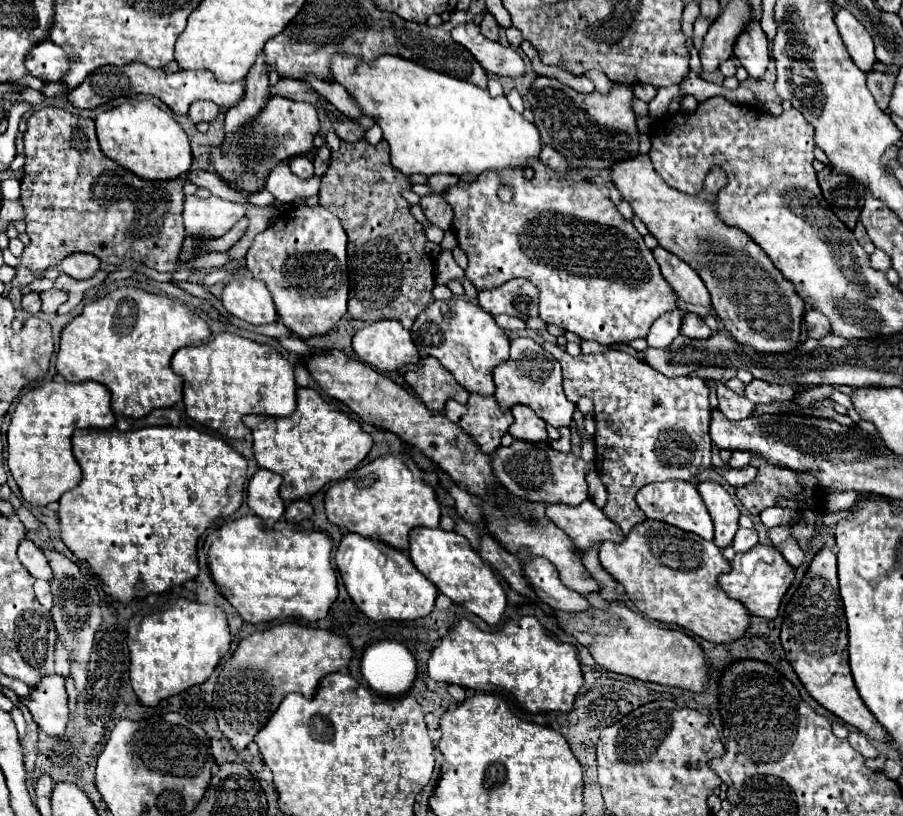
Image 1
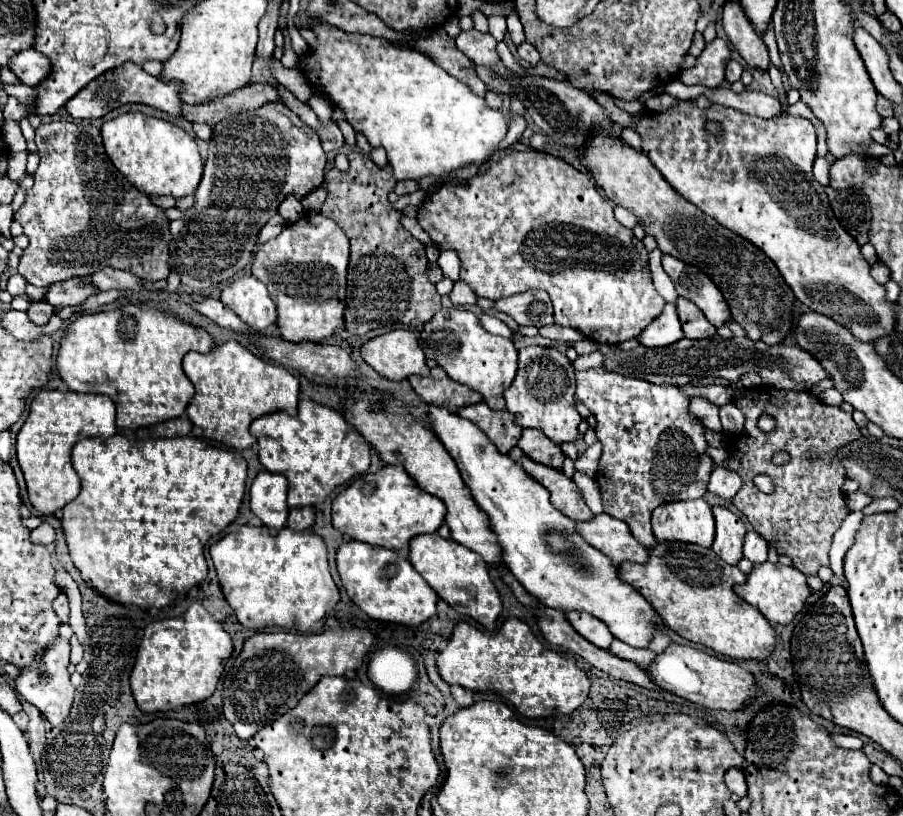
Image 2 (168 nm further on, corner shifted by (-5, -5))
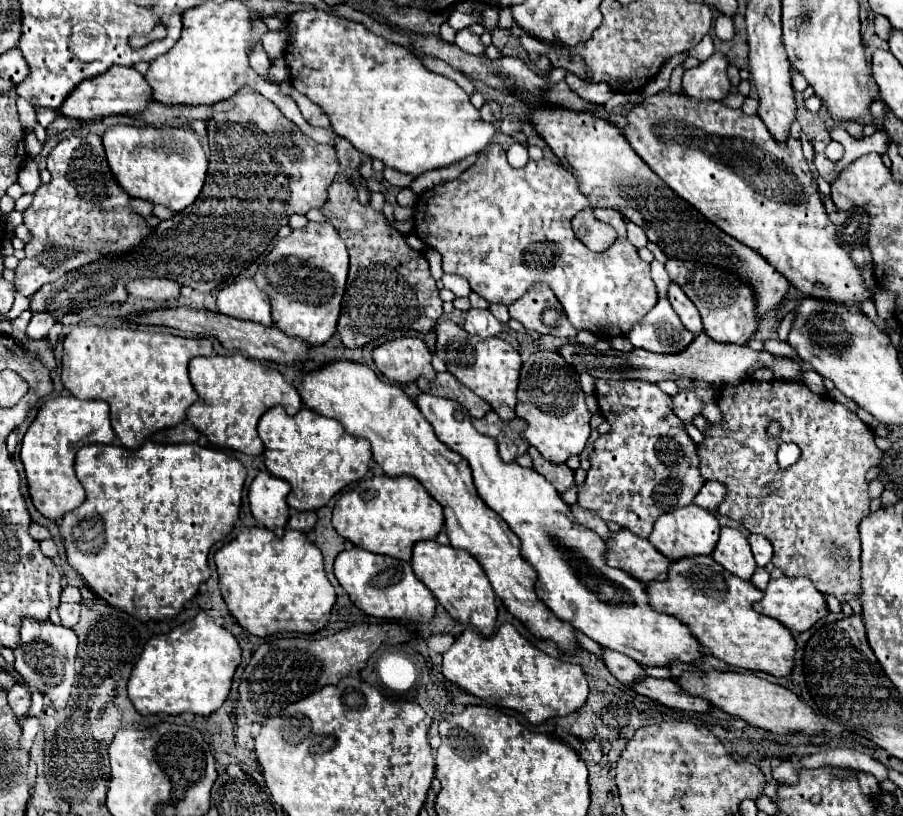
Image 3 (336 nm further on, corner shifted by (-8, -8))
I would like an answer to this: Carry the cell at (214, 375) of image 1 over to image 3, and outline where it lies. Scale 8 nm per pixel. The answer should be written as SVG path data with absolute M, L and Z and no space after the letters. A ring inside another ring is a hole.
M210 355L196 357L190 361L190 381L198 393L198 401L188 407L188 421L208 437L212 445L230 447L244 455L260 455L264 451L263 442L256 433L260 417L274 405L282 405L290 415L302 409L302 399L298 391L286 383L286 379L256 359L236 355Z

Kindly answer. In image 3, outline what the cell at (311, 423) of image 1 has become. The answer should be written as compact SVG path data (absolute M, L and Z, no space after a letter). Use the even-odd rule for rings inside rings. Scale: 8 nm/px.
M280 405L268 409L258 423L258 435L264 441L264 463L268 471L292 485L288 505L296 511L316 511L324 507L340 489L360 481L368 473L372 459L366 439L346 433L340 421L318 415L306 407L294 417Z

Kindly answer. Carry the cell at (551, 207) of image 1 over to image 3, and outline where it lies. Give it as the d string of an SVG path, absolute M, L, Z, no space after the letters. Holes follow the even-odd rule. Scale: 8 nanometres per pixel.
M492 143L486 155L480 155L460 179L442 183L418 195L414 205L414 235L442 255L444 273L464 277L470 283L470 289L488 303L512 305L532 285L546 283L564 305L564 311L576 329L592 331L598 339L614 339L626 335L632 325L656 305L658 295L650 277L650 265L638 257L636 247L626 239L626 221L620 213L614 209L594 209L596 219L618 231L618 239L608 251L594 253L576 239L570 223L572 217L586 207L588 199L580 193L578 183L568 169L546 159L530 159L524 167L514 169L506 161L506 151Z

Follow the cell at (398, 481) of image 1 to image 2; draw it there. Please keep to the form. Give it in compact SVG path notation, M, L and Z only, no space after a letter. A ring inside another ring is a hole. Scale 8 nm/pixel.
M401 464L383 466L375 474L367 472L355 478L335 500L333 500L333 526L373 546L395 550L399 556L409 556L409 542L419 534L437 532L445 518L445 504L425 490L417 488L413 478Z

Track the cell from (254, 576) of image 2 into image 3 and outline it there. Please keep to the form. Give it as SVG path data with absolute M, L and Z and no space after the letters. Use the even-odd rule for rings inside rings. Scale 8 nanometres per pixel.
M248 527L244 529L234 541L226 543L222 549L214 555L216 567L218 567L218 583L220 593L234 615L234 619L252 635L256 637L268 637L274 633L306 633L312 635L320 631L330 617L330 609L336 601L336 593L332 583L326 577L324 571L324 559L320 549L306 539L304 533L286 529L284 535L278 539L270 529L266 527Z

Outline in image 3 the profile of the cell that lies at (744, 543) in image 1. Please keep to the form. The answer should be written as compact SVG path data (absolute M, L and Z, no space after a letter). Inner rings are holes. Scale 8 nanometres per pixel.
M748 535L748 543L752 547L754 559L758 567L766 567L772 559L772 545L764 535Z

